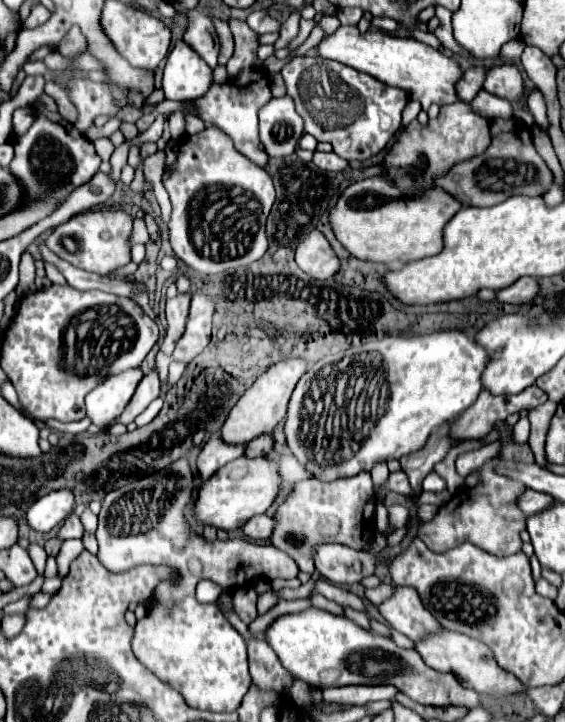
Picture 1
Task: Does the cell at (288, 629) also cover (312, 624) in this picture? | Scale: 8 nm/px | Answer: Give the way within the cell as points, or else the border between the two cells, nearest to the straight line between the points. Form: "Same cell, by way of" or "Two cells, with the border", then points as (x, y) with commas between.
Same cell, by way of (286, 626)

